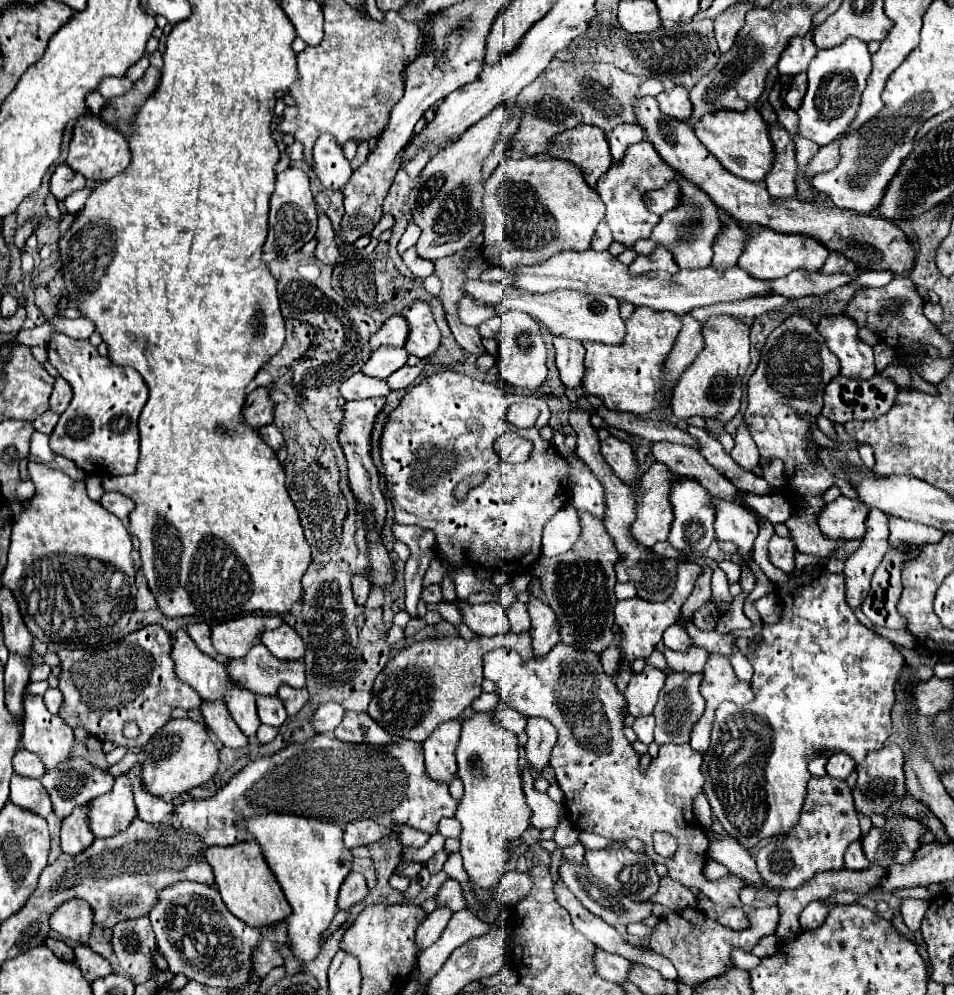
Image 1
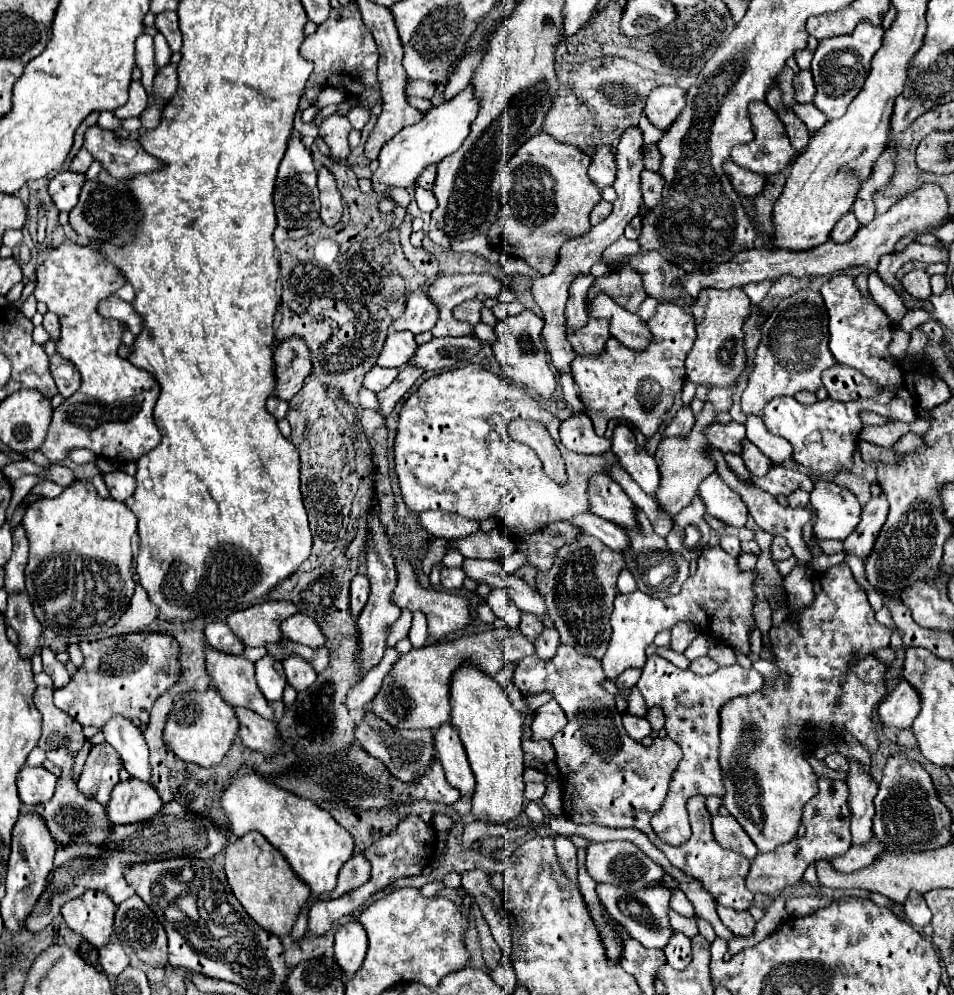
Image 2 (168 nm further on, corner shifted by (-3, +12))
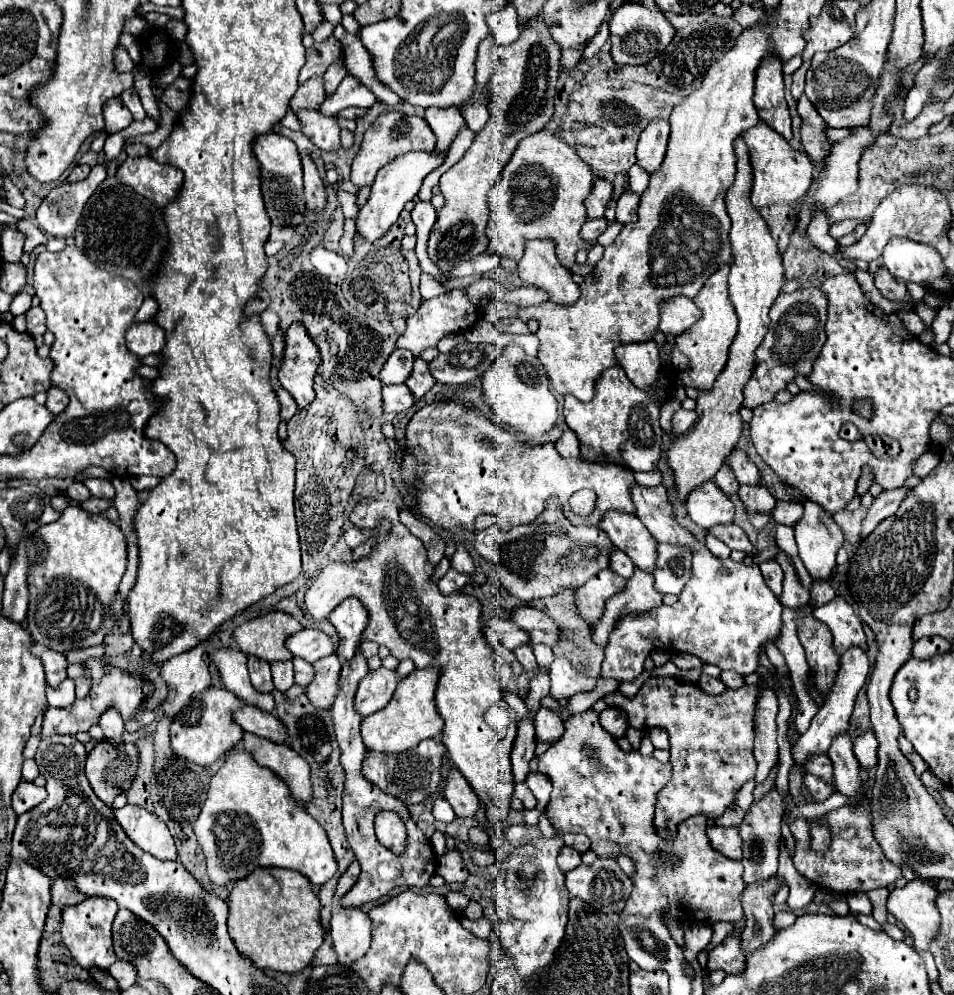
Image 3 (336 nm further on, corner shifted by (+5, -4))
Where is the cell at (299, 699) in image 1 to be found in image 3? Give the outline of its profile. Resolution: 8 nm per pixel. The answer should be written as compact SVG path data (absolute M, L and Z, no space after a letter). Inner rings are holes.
M294 658L294 684L306 688L306 686L312 682L312 676L314 676L312 664Z

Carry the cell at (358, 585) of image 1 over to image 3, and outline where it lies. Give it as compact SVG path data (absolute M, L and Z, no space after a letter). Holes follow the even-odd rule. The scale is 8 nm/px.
M346 598L340 606L332 610L328 620L334 624L338 636L340 636L340 646L338 646L338 656L344 660L350 660L356 652L356 646L362 638L364 628L368 626L368 614L362 608L362 604L356 598Z

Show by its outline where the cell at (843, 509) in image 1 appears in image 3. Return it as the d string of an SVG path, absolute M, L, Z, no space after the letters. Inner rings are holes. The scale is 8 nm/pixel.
M804 502L804 516L794 526L800 558L814 580L828 580L836 566L836 552L844 544L844 532L834 518L814 504Z

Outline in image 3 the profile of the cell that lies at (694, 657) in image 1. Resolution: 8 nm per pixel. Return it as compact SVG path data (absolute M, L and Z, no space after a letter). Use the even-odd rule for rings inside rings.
M724 670L724 672L720 674L720 680L724 682L726 688L738 688L740 684L744 684L742 676L740 676L738 672L732 672L732 670Z

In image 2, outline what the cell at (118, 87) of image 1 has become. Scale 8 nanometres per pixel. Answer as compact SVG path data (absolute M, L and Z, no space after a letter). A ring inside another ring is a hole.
M132 82L128 102L124 106L120 106L118 110L114 110L114 114L118 118L132 118L132 116L140 116L144 108L146 108L146 92L140 82Z

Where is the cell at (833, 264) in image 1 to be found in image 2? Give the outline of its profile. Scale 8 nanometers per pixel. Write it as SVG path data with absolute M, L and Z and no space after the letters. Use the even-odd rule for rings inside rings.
M848 212L848 214L844 214L844 216L840 218L840 222L836 224L836 228L832 228L830 238L832 238L834 242L838 242L838 244L848 242L848 240L856 234L858 228L860 228L860 222L856 220L856 216L854 216L852 212Z

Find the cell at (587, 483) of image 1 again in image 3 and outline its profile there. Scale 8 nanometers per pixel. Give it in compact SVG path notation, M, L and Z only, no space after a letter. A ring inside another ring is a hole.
M616 510L606 512L604 518L598 522L598 528L606 532L612 544L622 552L626 552L638 568L654 572L656 540L634 514L616 512Z

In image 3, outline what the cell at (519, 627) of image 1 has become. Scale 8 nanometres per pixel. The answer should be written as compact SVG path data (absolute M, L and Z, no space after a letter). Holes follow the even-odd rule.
M522 644L514 650L514 656L518 658L518 662L524 666L526 672L534 672L538 668L536 664L536 658L534 658L534 652L532 652L532 646L530 644Z

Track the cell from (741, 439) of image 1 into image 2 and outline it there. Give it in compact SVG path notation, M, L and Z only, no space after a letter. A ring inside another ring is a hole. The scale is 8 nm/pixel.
M744 442L742 460L744 460L746 468L748 468L754 476L766 476L768 470L772 468L772 460L768 460L768 456L762 454L752 442Z

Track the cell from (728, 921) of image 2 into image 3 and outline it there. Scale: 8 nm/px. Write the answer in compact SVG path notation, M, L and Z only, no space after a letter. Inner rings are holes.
M726 936L722 944L714 946L710 950L710 960L708 960L708 970L724 970L726 974L736 974L744 970L744 950L742 950L742 940L736 936Z

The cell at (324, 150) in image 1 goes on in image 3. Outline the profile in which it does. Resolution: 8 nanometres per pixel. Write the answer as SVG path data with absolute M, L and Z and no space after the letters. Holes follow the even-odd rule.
M300 110L302 132L324 152L336 152L340 148L340 126L336 118L322 116L318 110Z

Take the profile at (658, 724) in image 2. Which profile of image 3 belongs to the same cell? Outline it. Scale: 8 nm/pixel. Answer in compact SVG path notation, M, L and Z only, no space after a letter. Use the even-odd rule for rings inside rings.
M652 728L650 730L650 740L654 744L654 748L660 748L660 750L668 750L670 744L668 744L668 734L662 730L662 728Z

